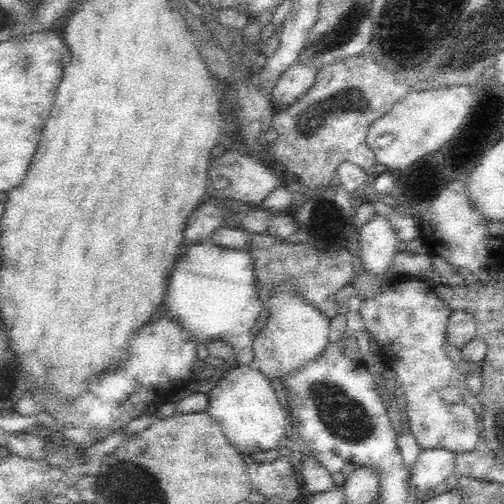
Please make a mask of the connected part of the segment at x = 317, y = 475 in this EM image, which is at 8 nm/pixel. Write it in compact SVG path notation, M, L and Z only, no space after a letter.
M304 454L298 458L297 471L306 494L319 493L336 487L330 471L311 455Z

